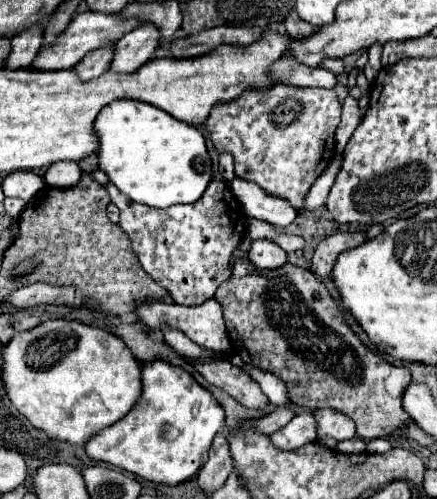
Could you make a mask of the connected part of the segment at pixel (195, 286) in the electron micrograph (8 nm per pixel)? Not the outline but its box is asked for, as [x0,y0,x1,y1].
[105,180,247,306]

